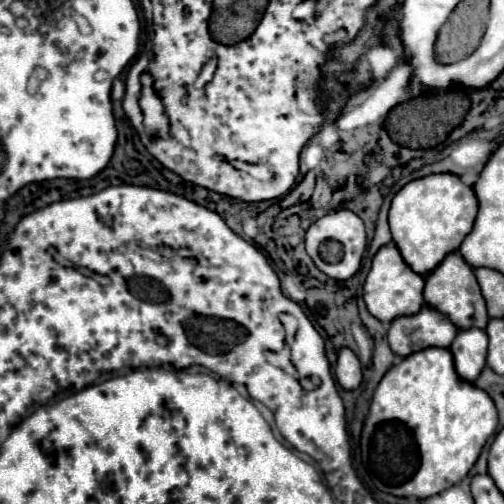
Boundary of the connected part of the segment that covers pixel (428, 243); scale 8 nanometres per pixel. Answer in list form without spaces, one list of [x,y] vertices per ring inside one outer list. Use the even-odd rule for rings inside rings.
[[[441,173],[441,175],[429,175],[423,179],[411,181],[393,197],[393,203],[389,209],[389,227],[393,233],[393,241],[401,251],[401,257],[405,259],[405,263],[409,263],[409,267],[419,275],[427,275],[429,271],[433,271],[433,267],[437,267],[437,263],[441,263],[441,259],[445,259],[445,255],[449,255],[449,251],[459,249],[461,241],[473,227],[475,215],[477,215],[477,197],[473,189],[463,185],[459,177]]]

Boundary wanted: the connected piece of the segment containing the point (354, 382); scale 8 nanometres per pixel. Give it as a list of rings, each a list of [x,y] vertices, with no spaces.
[[[351,349],[339,351],[339,359],[335,365],[335,377],[337,377],[339,385],[347,391],[353,391],[361,385],[361,379],[363,379],[361,365],[359,365],[359,359],[355,357],[355,353]]]

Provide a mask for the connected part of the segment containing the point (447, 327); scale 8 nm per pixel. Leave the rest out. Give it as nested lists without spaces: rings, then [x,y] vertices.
[[[423,307],[417,315],[399,317],[389,327],[389,347],[395,355],[407,357],[427,347],[449,347],[457,329],[441,313]]]

